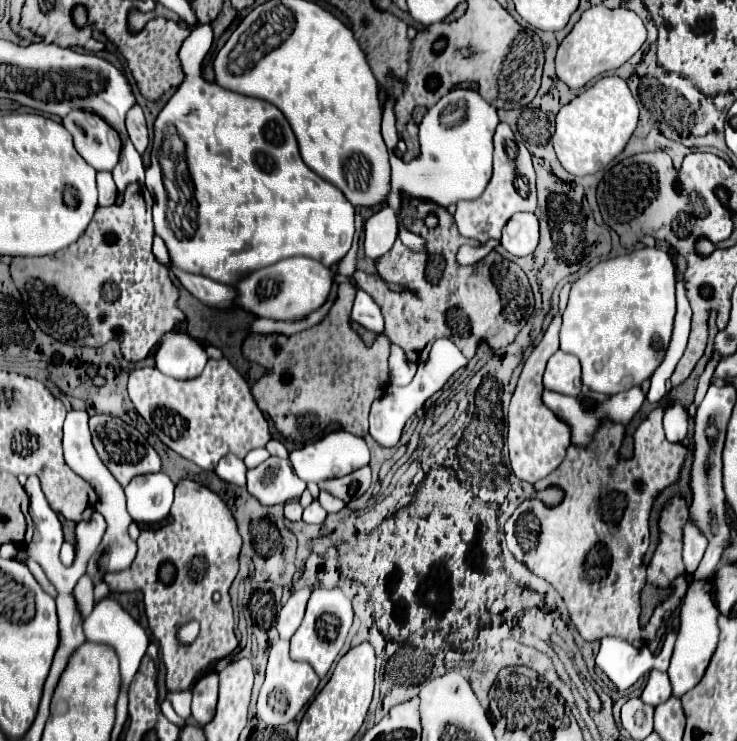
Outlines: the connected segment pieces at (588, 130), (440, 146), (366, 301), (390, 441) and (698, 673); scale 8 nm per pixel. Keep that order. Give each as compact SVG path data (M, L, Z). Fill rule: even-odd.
M604 76L592 88L560 108L552 136L560 164L574 176L596 174L614 160L630 140L638 124L638 102L620 76Z
M450 90L428 110L420 124L420 154L410 162L390 158L392 186L412 200L434 202L442 208L450 208L462 200L480 198L492 176L492 136L498 122L496 108L490 106L476 90Z
M366 292L356 294L354 308L352 308L352 320L356 320L358 324L362 324L364 328L372 332L378 332L378 334L384 332L384 318L380 314L380 308Z
M440 338L432 344L432 350L430 350L430 356L426 362L420 362L418 364L416 376L414 380L404 386L404 388L398 388L394 384L390 384L386 388L386 392L376 398L372 402L372 410L370 410L370 436L380 444L380 446L386 446L386 448L394 448L400 440L400 434L402 434L402 428L406 424L408 418L412 418L414 414L417 415L419 419L424 416L424 402L434 396L438 390L442 390L442 386L450 380L450 376L464 368L468 364L468 358L458 350L458 346L448 340L448 338ZM418 408L421 408L418 410Z
M700 580L700 584L692 582L688 588L688 594L680 606L680 628L678 628L678 640L676 640L676 648L672 654L672 662L668 668L668 676L670 676L670 684L672 684L672 694L674 696L684 696L688 690L692 690L692 686L696 686L702 676L704 670L712 658L712 652L716 650L718 644L718 608L712 600L712 582L710 580Z

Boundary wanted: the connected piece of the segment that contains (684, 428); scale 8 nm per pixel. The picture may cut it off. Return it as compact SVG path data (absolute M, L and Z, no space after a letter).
M665 408L663 427L667 440L682 442L689 428L688 410L686 408Z

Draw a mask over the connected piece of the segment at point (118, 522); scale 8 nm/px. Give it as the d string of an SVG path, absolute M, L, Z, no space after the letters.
M70 410L68 416L66 416L66 420L64 420L64 458L66 458L66 464L96 490L96 494L98 494L96 512L100 512L104 516L106 524L108 524L106 534L104 534L104 538L102 538L96 554L88 560L88 570L86 570L86 574L90 576L90 580L94 584L100 584L102 578L104 578L104 574L126 570L132 564L132 560L136 558L138 546L136 546L136 542L128 534L128 526L132 524L132 518L130 518L130 514L126 510L124 490L118 484L118 480L110 474L110 470L104 466L104 462L100 460L100 456L96 454L96 450L92 446L86 410Z

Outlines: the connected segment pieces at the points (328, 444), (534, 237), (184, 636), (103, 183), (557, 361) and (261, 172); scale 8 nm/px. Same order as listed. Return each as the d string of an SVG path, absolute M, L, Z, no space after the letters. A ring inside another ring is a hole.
M338 430L338 432L330 432L328 436L324 436L322 440L308 444L304 448L298 448L294 452L290 452L290 462L296 470L296 474L304 480L304 482L322 482L328 478L340 478L344 474L350 474L362 466L366 466L370 462L370 450L364 442L364 438L358 438L346 430Z
M520 212L508 220L502 232L502 246L514 256L528 256L538 246L538 218L530 212Z
M188 622L188 624L184 624L180 630L178 630L178 640L180 642L184 642L184 644L190 644L190 642L194 642L194 636L198 634L198 622Z
M98 172L98 206L112 206L116 200L116 184L110 172Z
M558 350L546 366L544 386L552 392L560 392L566 396L580 396L582 380L580 380L580 362L576 356Z
M208 24L192 28L192 34L180 48L180 62L184 70L184 82L176 94L162 108L154 124L172 124L184 136L190 179L194 186L194 198L198 205L198 230L188 240L178 240L164 232L164 226L156 226L156 234L166 242L172 262L192 274L202 274L222 284L236 284L244 274L258 268L272 266L284 258L306 256L322 262L324 266L338 264L354 240L354 208L344 194L316 176L302 160L298 152L296 136L286 116L270 102L250 98L226 90L214 82L202 78L202 62L212 48L212 28Z

